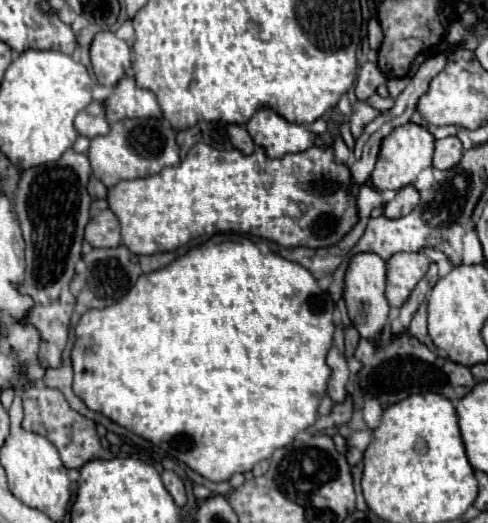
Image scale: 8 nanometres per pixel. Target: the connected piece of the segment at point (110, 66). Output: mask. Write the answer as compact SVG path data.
M101 31L91 41L91 65L101 85L113 87L131 65L131 49L111 31Z

